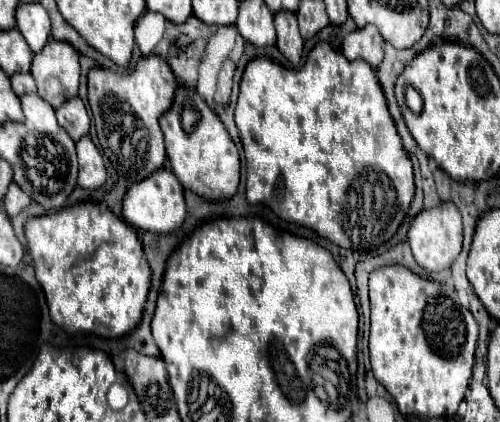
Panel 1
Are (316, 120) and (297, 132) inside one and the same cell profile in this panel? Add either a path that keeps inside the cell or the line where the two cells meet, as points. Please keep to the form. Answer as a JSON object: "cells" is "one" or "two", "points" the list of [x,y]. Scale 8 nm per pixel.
{"cells":"one","points":[[300,153],[293,136]]}

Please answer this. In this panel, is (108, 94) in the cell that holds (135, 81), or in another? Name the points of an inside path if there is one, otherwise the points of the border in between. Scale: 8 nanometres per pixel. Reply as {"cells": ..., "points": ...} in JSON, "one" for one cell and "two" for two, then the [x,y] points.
{"cells":"one","points":[[118,86]]}

